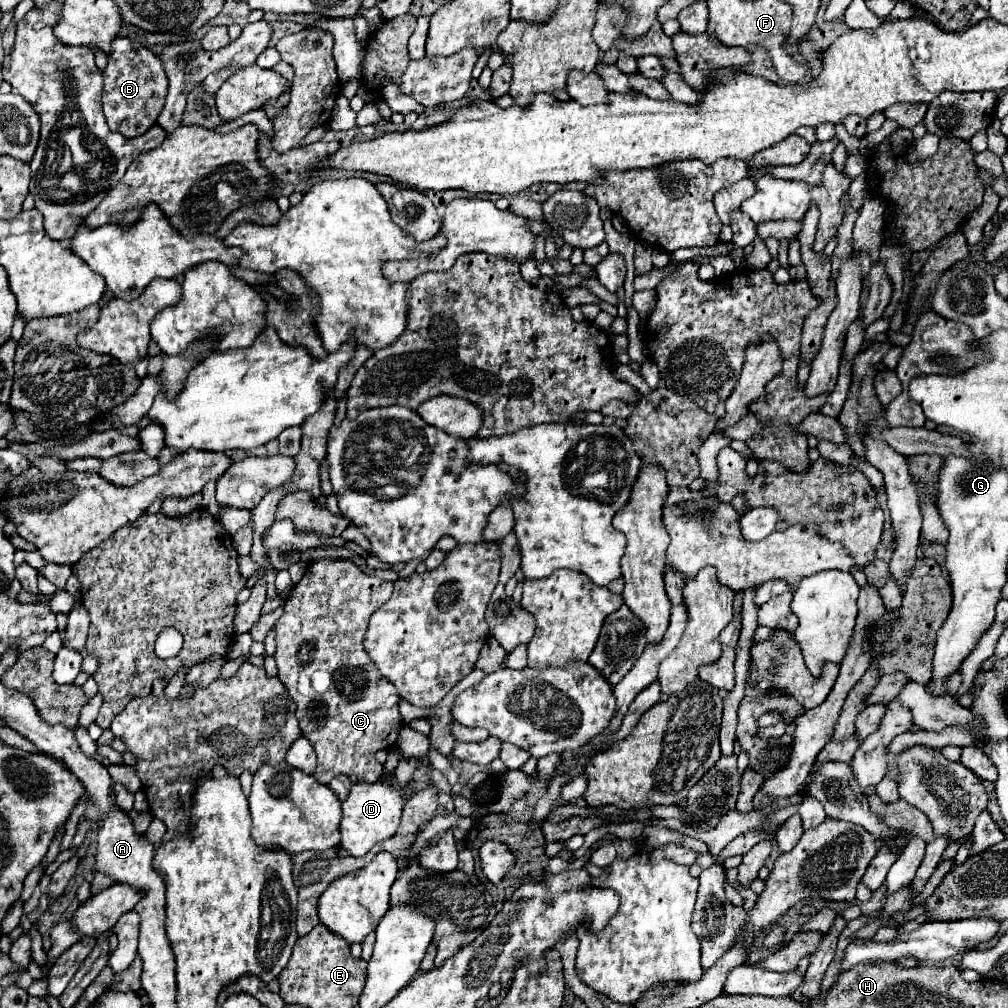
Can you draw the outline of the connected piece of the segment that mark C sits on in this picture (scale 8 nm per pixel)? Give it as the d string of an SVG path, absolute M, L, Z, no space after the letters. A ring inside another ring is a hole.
M322 558L312 562L302 580L290 590L284 600L284 614L276 622L274 658L278 664L278 678L298 704L296 718L300 722L302 736L310 740L318 756L318 766L312 776L322 784L328 784L338 774L346 774L356 782L378 782L380 768L374 754L378 750L392 748L398 730L404 726L398 710L398 690L380 676L370 656L362 650L370 614L374 614L390 596L392 582L364 574L350 558Z

